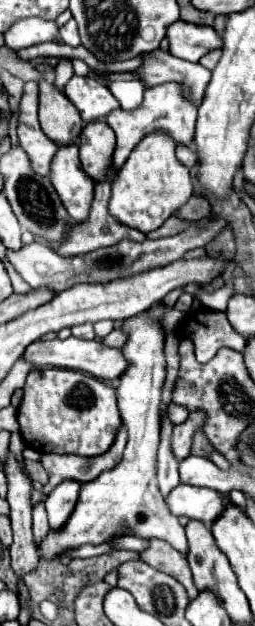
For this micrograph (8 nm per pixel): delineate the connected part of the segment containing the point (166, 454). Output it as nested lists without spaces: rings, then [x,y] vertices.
[[[163,416],[163,428],[161,428],[161,446],[159,446],[159,454],[157,454],[157,484],[159,490],[163,494],[163,498],[167,498],[167,494],[181,484],[179,478],[179,462],[175,460],[175,456],[171,456],[171,448],[169,448],[169,436],[173,432],[173,426],[169,424],[169,418]]]

